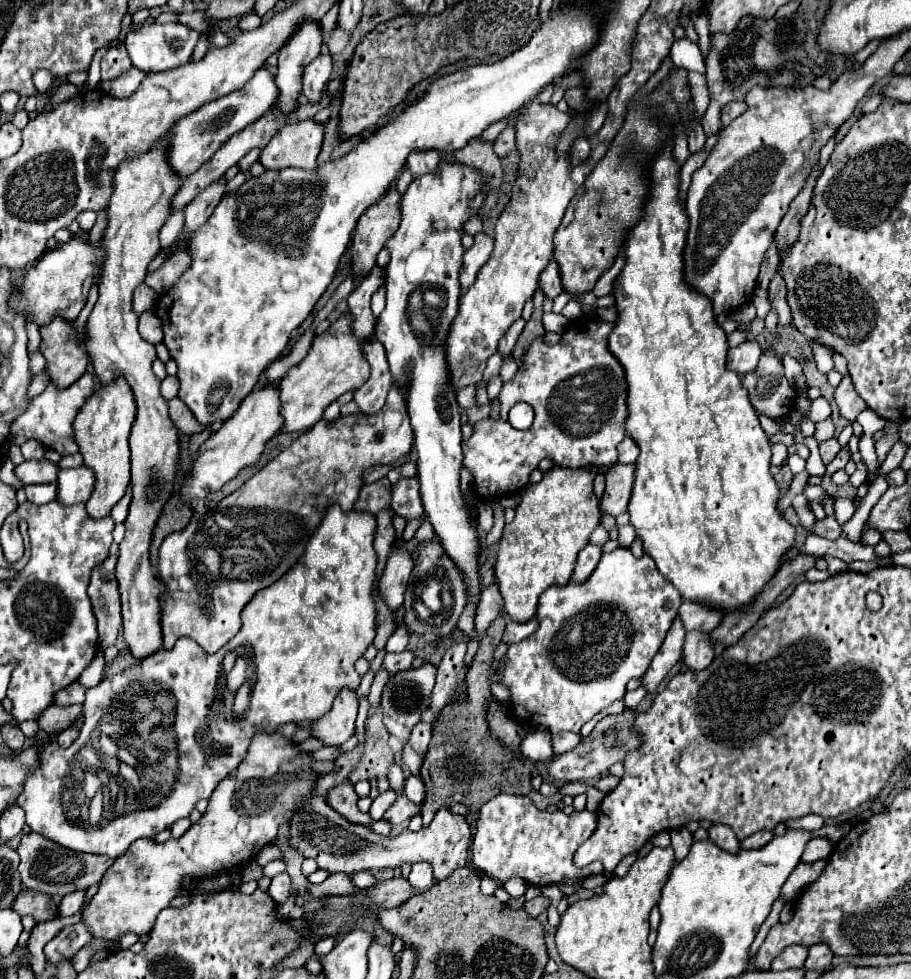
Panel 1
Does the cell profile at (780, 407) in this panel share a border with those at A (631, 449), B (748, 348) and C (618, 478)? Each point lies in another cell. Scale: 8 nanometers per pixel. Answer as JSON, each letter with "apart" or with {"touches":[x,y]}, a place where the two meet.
{"A":"apart","B":{"touches":[756,366]},"C":"apart"}

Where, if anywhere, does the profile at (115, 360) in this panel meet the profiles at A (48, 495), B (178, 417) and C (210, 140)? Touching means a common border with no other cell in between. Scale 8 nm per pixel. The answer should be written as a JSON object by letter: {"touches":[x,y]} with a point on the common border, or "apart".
{"A":"apart","B":{"touches":[170,417]},"C":{"touches":[168,159]}}

